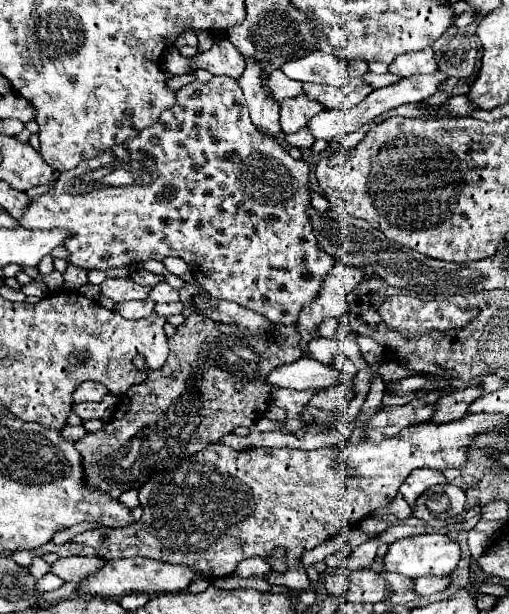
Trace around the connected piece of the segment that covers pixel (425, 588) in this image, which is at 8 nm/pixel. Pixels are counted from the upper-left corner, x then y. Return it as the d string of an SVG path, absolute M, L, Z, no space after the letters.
M433 575L419 577L415 581L415 591L417 591L417 595L431 595L431 593L443 591L449 585L449 581L451 581L449 577L433 577Z

